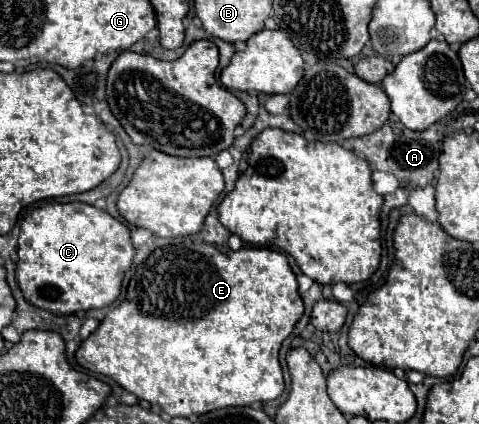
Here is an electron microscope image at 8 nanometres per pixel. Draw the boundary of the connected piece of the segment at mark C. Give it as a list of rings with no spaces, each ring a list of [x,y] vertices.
[[[48,202],[24,212],[18,236],[16,282],[24,298],[52,314],[64,316],[110,306],[134,258],[130,230],[108,212],[90,204]]]

